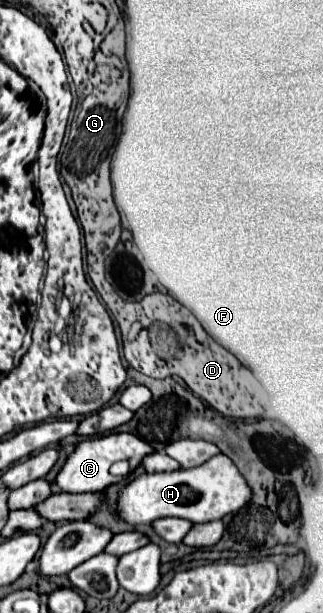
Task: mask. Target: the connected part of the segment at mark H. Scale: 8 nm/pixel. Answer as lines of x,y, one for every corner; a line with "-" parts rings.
220,453
200,467
138,475
118,491
114,515
128,525
148,525
160,517
180,517
192,523
206,523
238,511
250,501
250,495
252,491
236,465

